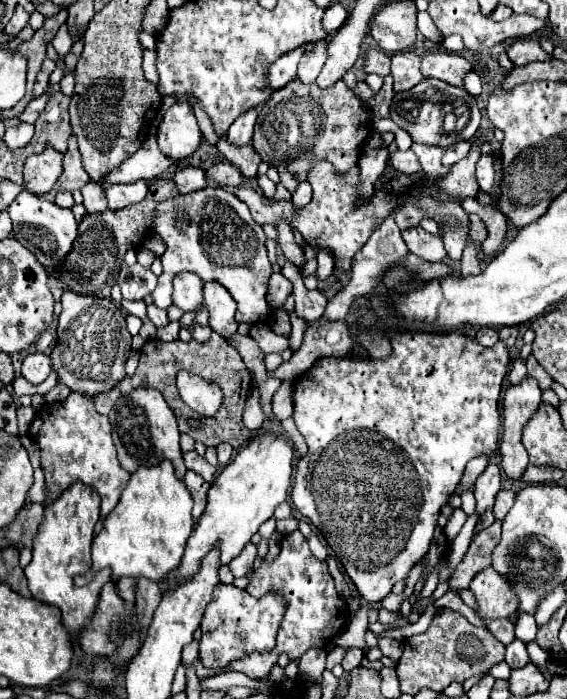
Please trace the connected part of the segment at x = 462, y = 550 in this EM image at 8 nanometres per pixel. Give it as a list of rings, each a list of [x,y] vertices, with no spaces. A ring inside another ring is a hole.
[[[469,515],[467,517],[467,521],[465,521],[465,525],[461,527],[461,531],[459,531],[459,535],[455,537],[455,541],[451,543],[451,557],[449,557],[449,561],[447,561],[447,567],[439,573],[439,583],[441,581],[445,581],[451,573],[453,573],[453,569],[457,567],[457,563],[463,559],[463,555],[467,553],[467,549],[469,549],[469,543],[471,543],[471,537],[473,537],[473,529],[475,529],[475,525],[477,525],[477,521],[479,521],[479,515]]]

